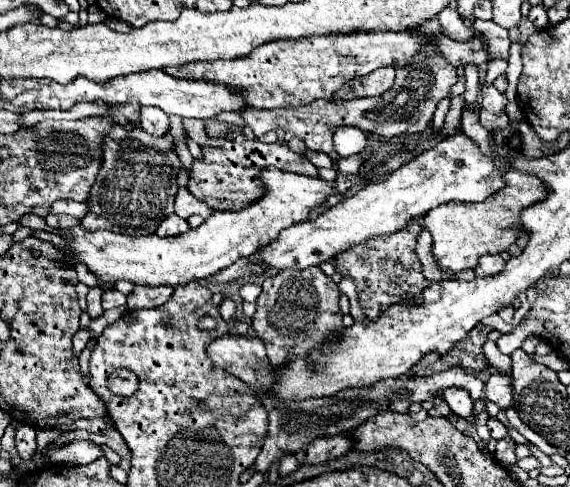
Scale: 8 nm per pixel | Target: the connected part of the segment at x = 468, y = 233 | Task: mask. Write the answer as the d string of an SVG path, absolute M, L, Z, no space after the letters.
M507 172L507 186L491 194L485 202L479 204L441 204L437 210L425 214L425 228L433 236L433 256L441 270L461 272L465 268L475 268L477 260L485 254L499 254L507 250L523 232L519 214L523 208L543 202L547 196L547 184L533 174Z

